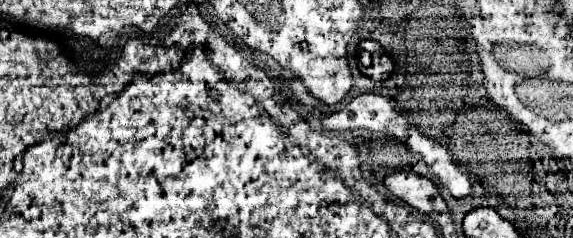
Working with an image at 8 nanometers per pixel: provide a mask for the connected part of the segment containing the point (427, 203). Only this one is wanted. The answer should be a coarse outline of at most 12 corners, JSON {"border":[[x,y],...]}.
{"border":[[414,172],[384,178],[392,196],[422,214],[448,212],[436,186]]}

